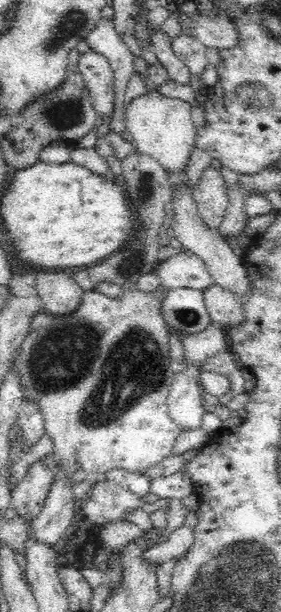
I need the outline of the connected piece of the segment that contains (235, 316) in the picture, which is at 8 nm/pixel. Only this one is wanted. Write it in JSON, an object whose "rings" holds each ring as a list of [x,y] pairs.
{"rings":[[[215,282],[202,291],[207,312],[219,326],[227,329],[238,325],[244,319],[244,310],[236,294]]]}

